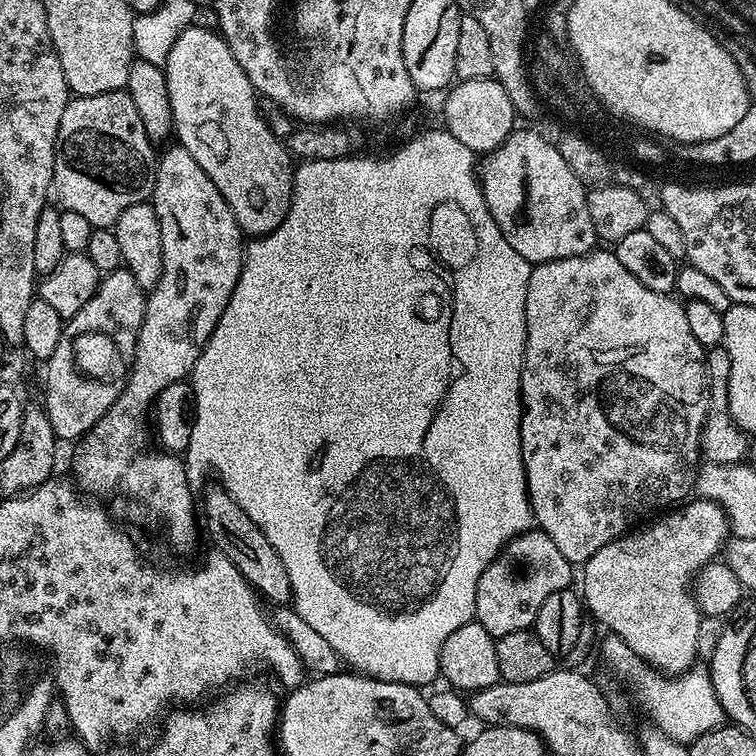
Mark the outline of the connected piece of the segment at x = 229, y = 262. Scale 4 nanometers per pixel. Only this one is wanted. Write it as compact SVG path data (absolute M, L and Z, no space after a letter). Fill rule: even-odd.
M173 146L173 148L168 148L165 152L161 151L159 153L156 162L156 181L154 182L154 190L150 197L150 203L156 212L158 226L162 234L162 274L158 278L156 285L147 293L144 301L144 317L142 318L142 326L138 334L138 342L132 354L132 367L128 370L126 386L122 390L122 394L114 402L114 406L110 406L110 410L106 410L106 414L102 414L99 422L75 445L75 448L77 448L76 457L72 460L72 472L76 475L74 477L74 483L77 489L89 497L104 498L100 496L125 496L128 500L137 500L138 503L145 504L148 507L149 514L156 516L157 522L164 527L164 536L168 539L169 546L177 548L180 552L188 552L196 544L198 500L197 497L196 500L192 497L194 484L193 481L188 479L188 470L185 461L179 455L157 450L155 447L153 447L154 449L148 448L148 436L150 440L150 409L155 405L158 393L166 390L166 386L170 386L179 380L184 380L191 373L192 367L198 362L198 358L202 354L202 350L206 346L206 342L210 338L214 326L218 326L218 318L222 318L222 310L226 310L226 306L230 302L230 294L234 294L234 286L238 286L238 278L242 274L246 237L241 232L238 222L226 202L226 198L222 198L222 194L218 194L218 186L214 186L214 182L210 182L206 170L202 170L202 166L198 166L198 162L194 162L194 158L190 158L190 150L186 150L185 148Z

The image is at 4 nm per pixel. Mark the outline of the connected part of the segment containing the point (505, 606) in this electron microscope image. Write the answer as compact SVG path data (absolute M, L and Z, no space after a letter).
M529 530L515 536L486 566L478 578L475 623L481 624L493 638L514 634L514 630L531 629L542 602L573 582L573 564L558 551L545 532Z

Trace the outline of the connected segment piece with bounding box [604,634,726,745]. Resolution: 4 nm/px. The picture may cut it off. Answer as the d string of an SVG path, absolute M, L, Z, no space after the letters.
M605 635L604 656L609 664L628 682L638 703L644 707L655 727L661 728L670 738L691 745L702 734L721 727L726 717L712 685L712 673L707 667L693 666L679 676L665 676L647 664L641 656L634 654L626 642L616 636Z

